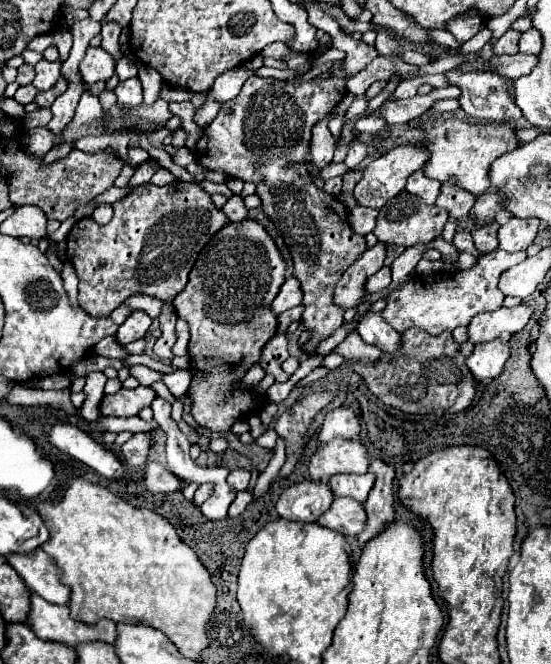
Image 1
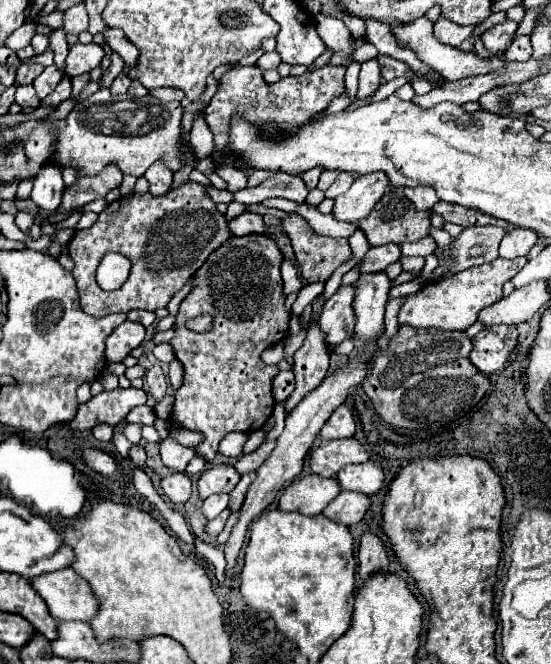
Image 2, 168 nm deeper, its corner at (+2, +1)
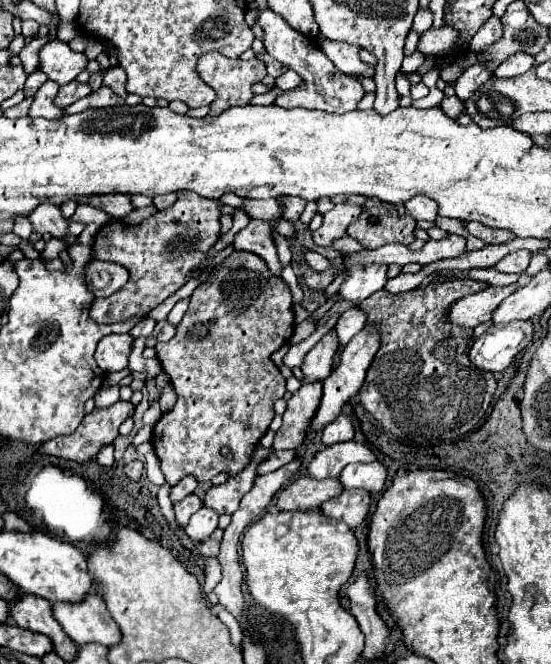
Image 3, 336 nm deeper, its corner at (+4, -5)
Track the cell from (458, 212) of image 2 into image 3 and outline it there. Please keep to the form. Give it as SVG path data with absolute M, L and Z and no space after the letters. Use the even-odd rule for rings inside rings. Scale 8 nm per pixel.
M476 221L466 223L466 229L468 229L474 237L482 239L486 245L508 243L508 241L512 241L512 239L516 237L516 235L510 233L510 231L504 231L504 229L490 229L490 227L486 227L486 225L482 225L482 223L476 223Z

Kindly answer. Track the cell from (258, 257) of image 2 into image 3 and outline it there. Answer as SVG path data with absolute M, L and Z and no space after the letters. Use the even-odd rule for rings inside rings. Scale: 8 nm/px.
M232 251L232 255L226 257L200 287L196 287L190 297L190 307L178 325L176 337L168 343L156 343L154 347L158 361L178 395L174 409L162 415L162 419L154 425L152 437L152 445L168 485L174 487L186 475L194 475L200 483L210 481L218 473L234 477L250 463L260 437L268 431L268 425L276 415L274 401L286 393L286 379L270 361L270 355L288 343L292 329L294 311L290 289L280 277L274 277L266 263L254 253ZM196 325L208 325L208 337L190 337L190 331ZM224 445L230 453L220 457L220 449Z

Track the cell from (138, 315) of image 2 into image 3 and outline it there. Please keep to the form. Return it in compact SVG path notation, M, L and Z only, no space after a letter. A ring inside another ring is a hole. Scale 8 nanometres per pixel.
M146 317L144 321L140 321L140 323L130 331L130 335L132 335L132 337L140 337L140 335L148 337L148 335L154 331L154 327L156 327L156 321L150 319L150 317Z

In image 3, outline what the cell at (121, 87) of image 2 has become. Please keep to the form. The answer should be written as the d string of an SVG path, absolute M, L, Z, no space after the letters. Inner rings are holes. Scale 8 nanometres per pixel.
M122 67L108 69L108 71L104 73L102 85L110 87L110 89L112 89L116 95L120 95L120 97L126 97L126 89L124 89L124 85L126 85L126 73L122 71Z

